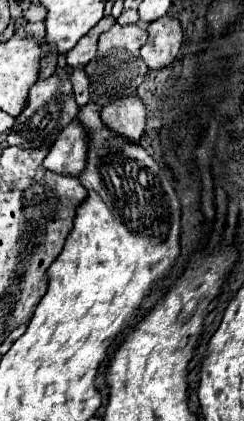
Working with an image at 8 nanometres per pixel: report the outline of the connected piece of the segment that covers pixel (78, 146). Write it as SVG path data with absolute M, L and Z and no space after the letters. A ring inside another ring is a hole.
M72 121L60 137L54 141L48 157L44 159L44 167L54 173L80 175L86 167L86 151L88 151L88 131L80 121Z

